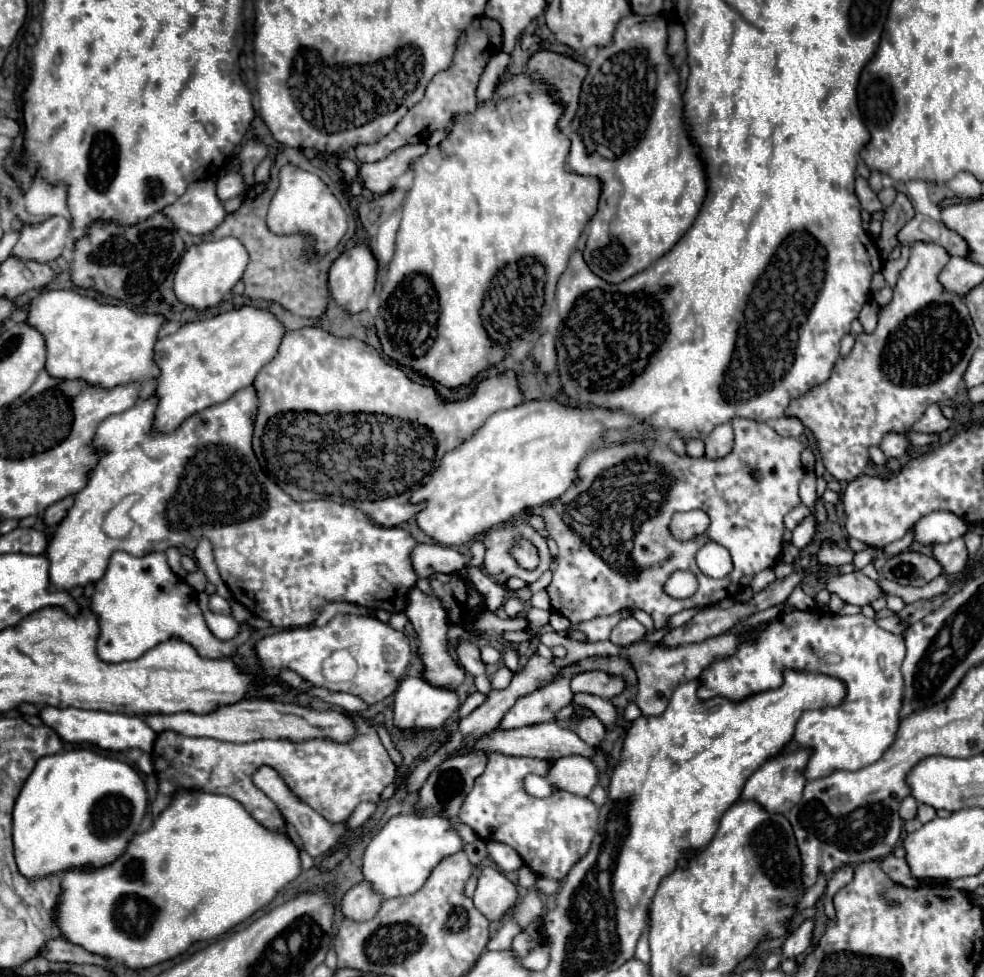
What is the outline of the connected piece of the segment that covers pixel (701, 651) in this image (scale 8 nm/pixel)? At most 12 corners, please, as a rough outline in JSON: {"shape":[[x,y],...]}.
{"shape":[[747,634],[663,648],[633,642],[641,714],[661,716],[673,690]]}

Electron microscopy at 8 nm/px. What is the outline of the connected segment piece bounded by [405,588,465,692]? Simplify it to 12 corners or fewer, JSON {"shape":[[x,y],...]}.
{"shape":[[419,588],[405,614],[421,660],[421,678],[457,690],[465,672],[447,652],[445,610]]}

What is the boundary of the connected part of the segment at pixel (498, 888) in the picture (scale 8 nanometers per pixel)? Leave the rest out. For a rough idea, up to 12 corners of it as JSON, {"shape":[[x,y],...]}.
{"shape":[[483,866],[473,902],[499,920],[517,902],[517,888],[499,870]]}

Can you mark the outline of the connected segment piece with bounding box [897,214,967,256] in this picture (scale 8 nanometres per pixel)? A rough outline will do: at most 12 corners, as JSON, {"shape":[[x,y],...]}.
{"shape":[[915,214],[899,232],[899,246],[933,242],[951,256],[967,244],[943,222]]}

